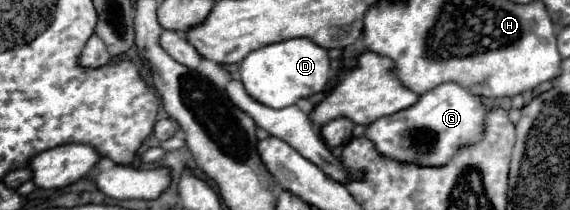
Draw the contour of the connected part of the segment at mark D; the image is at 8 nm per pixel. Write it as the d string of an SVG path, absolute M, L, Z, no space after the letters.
M292 38L252 50L240 62L240 76L250 98L270 108L286 108L326 88L330 82L330 58L328 52L310 38Z

